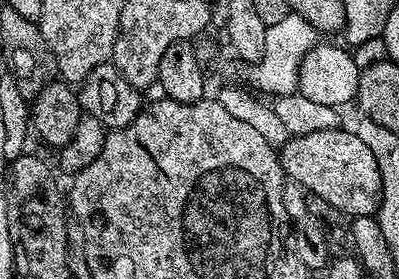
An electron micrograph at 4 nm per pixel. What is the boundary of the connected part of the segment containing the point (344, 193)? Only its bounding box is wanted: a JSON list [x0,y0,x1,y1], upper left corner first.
[278,126,382,217]

